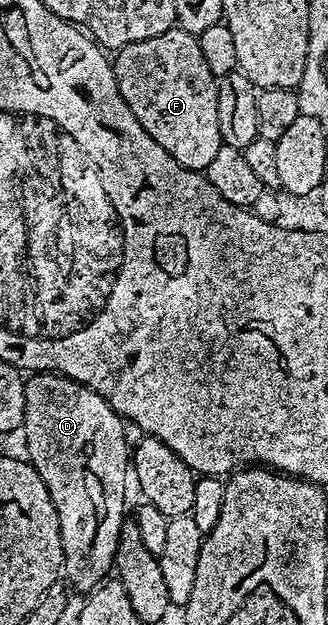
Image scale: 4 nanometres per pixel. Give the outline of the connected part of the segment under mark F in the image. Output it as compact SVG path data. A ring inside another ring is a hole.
M170 33L122 47L115 55L115 74L119 93L142 130L180 167L204 172L223 141L219 133L218 80L207 69L196 38Z

